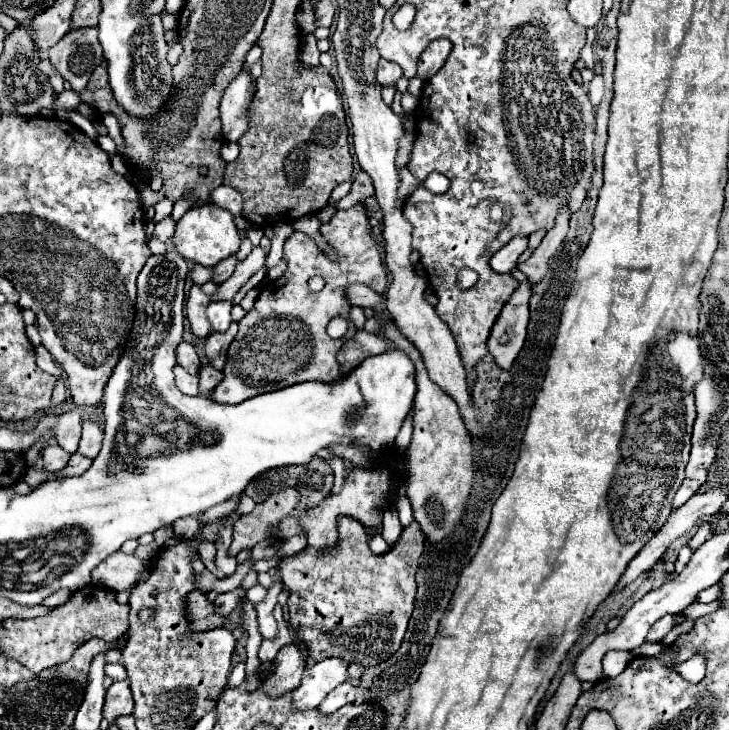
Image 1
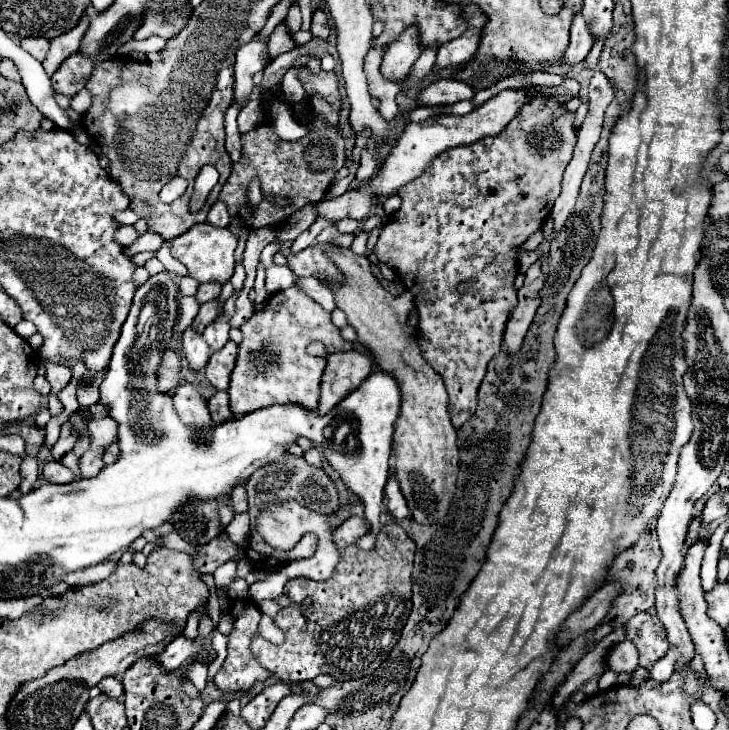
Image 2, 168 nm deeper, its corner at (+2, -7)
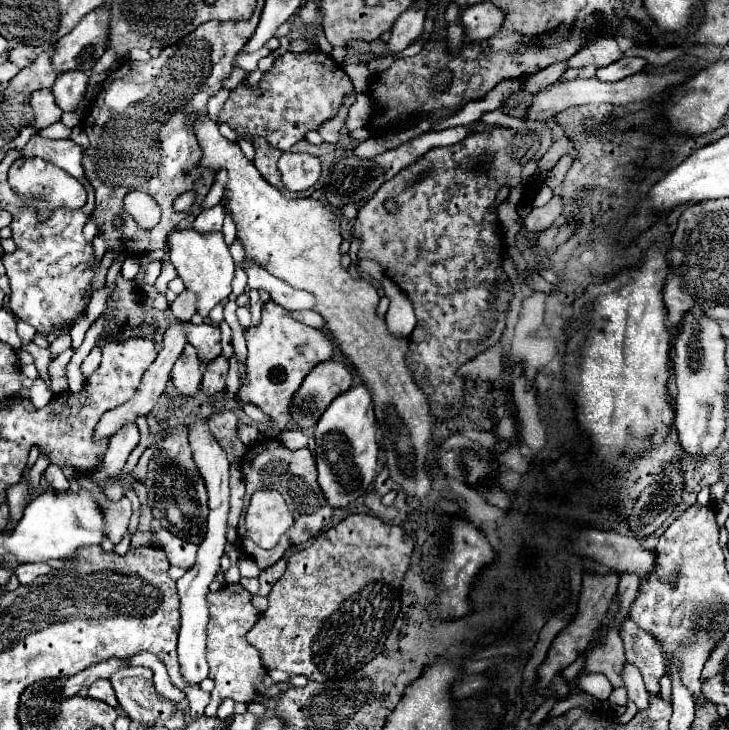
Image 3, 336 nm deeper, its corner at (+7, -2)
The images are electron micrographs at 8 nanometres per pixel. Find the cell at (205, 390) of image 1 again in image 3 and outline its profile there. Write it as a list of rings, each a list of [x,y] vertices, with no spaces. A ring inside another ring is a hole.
[[[222,411],[208,417],[207,424],[220,447],[226,451],[226,457],[230,461],[240,461],[246,451],[246,445],[238,439],[234,429],[238,427],[238,417],[232,411]]]

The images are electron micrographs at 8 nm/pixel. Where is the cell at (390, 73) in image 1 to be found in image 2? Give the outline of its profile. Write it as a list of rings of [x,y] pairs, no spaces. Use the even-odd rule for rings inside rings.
[[[407,28],[397,42],[393,42],[385,56],[383,56],[383,62],[381,62],[381,76],[385,80],[391,80],[391,82],[397,82],[401,78],[405,78],[411,70],[411,66],[415,64],[415,60],[419,58],[421,50],[417,46],[419,42],[419,36],[417,36],[417,30],[415,28]]]

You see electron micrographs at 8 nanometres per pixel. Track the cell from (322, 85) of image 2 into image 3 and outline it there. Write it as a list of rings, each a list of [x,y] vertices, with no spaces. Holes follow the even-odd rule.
[[[322,51],[282,53],[274,59],[270,71],[260,83],[248,85],[242,81],[230,91],[228,101],[218,113],[218,123],[228,123],[242,137],[264,137],[272,147],[288,151],[302,141],[308,131],[316,131],[324,121],[334,119],[344,97],[352,95],[354,87],[344,69]]]

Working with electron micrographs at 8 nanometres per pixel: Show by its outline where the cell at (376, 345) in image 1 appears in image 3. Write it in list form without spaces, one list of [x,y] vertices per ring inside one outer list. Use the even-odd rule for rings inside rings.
[[[336,361],[318,363],[302,381],[290,401],[290,417],[302,429],[316,427],[322,411],[350,389],[352,369]]]

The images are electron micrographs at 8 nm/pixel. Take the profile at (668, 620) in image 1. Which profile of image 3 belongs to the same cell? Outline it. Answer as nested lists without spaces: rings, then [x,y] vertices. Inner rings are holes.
[[[630,617],[624,619],[620,637],[624,641],[626,661],[632,663],[642,673],[648,693],[658,695],[660,693],[660,677],[666,673],[666,661],[662,657],[658,643],[654,643],[652,635],[638,631],[638,627],[634,627],[634,621]]]

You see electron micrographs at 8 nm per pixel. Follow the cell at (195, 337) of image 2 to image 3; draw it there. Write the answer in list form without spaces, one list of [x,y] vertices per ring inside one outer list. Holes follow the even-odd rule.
[[[186,343],[184,353],[178,357],[172,369],[172,381],[176,389],[184,397],[194,397],[202,383],[202,365],[198,365],[198,357],[194,355],[194,347]]]

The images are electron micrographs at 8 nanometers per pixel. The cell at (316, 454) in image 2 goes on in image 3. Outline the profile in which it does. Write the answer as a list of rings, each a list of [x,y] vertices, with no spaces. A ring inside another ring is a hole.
[[[286,429],[286,431],[282,431],[280,433],[280,441],[288,447],[288,449],[298,449],[298,447],[306,447],[308,445],[308,439],[306,439],[306,435],[302,433],[302,431],[298,431],[298,429]]]

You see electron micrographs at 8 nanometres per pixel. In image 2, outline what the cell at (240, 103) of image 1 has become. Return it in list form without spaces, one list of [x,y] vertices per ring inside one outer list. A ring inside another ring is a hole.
[[[259,38],[251,40],[249,44],[241,46],[237,50],[235,58],[235,90],[233,100],[241,106],[245,106],[245,100],[253,92],[253,74],[263,70],[269,64],[267,44]]]

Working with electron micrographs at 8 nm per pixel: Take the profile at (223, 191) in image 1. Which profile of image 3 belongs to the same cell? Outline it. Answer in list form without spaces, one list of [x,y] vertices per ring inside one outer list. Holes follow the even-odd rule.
[[[216,205],[212,209],[202,211],[196,221],[192,223],[192,229],[198,233],[210,233],[210,231],[220,231],[222,229],[222,221],[224,221],[224,211],[222,205]]]

